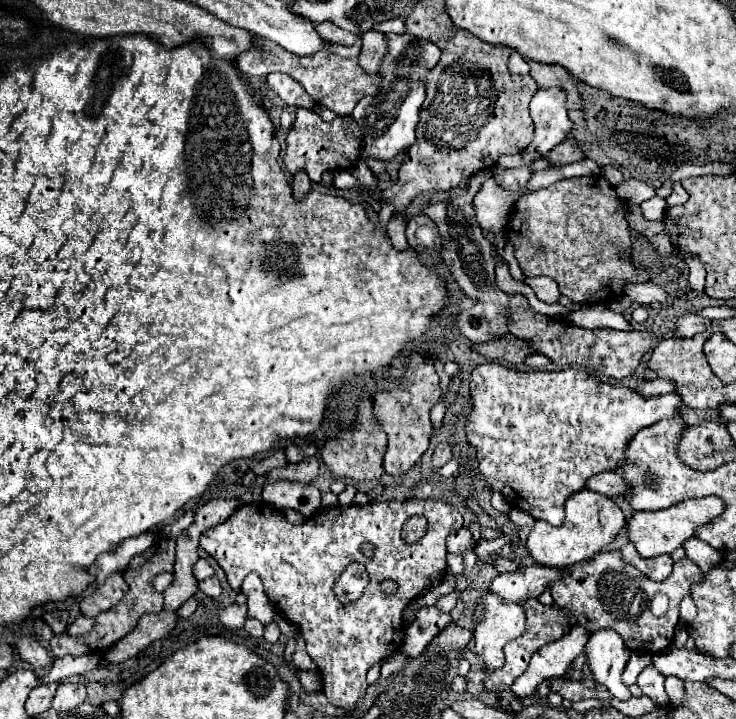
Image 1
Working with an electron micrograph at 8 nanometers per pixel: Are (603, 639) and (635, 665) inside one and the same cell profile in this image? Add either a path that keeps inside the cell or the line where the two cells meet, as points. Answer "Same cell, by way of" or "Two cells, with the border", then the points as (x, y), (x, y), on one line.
Two cells, with the border (628, 687), (622, 682), (621, 677), (624, 673), (624, 670), (626, 669), (626, 664), (630, 659), (631, 651)

